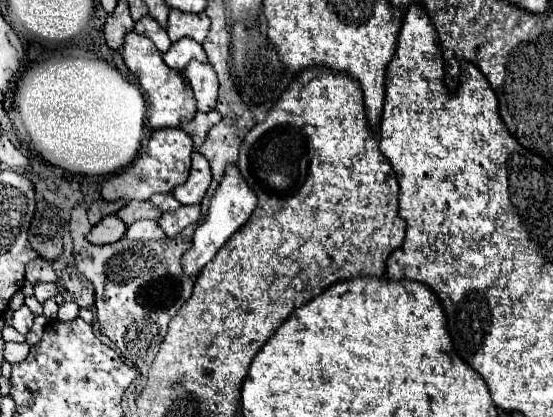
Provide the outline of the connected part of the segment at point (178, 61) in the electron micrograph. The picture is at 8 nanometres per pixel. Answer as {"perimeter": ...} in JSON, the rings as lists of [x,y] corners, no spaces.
{"perimeter":[[[182,37],[180,41],[172,43],[172,47],[164,53],[164,63],[176,71],[182,71],[188,65],[188,61],[192,61],[192,59],[204,63],[206,53],[200,43],[188,39],[188,37]]]}

